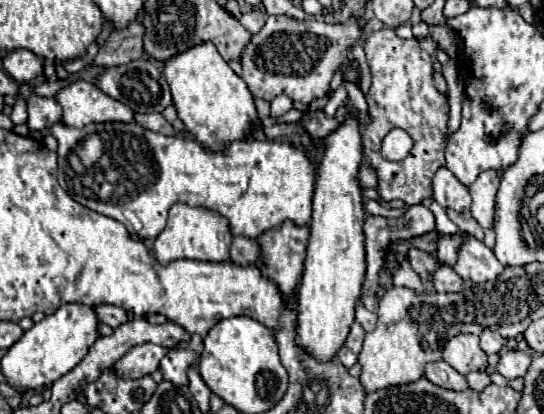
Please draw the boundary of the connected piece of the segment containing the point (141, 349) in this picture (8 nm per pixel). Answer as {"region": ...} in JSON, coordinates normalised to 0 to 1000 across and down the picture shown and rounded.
{"region":[[[259,829],[237,843],[211,882],[208,901],[226,915],[259,915],[292,891],[292,872],[307,857],[311,843],[285,829]]]}

